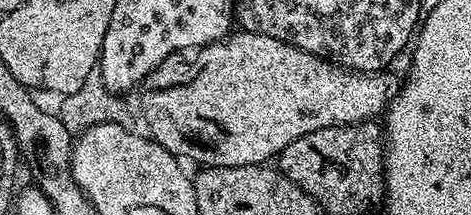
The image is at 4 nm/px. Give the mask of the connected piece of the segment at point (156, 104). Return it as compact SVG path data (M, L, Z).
M243 29L233 30L231 33L224 36L224 38L214 41L213 43L207 43L201 47L191 47L190 49L182 49L181 51L175 51L170 57L166 57L159 65L146 76L143 81L142 86L139 88L138 94L140 94L140 107L144 110L144 123L148 128L146 128L147 134L151 138L155 139L158 145L162 145L166 150L168 150L172 155L179 157L181 160L189 161L188 159L193 159L194 162L200 163L196 165L203 165L204 167L241 167L242 165L254 165L259 163L261 165L267 164L269 161L275 160L282 149L286 149L286 145L290 145L290 141L298 141L298 137L304 137L306 133L312 133L314 129L320 129L322 127L346 127L349 125L364 125L372 119L381 114L387 108L390 96L394 91L394 83L387 79L387 74L384 73L361 73L358 71L349 71L347 67L342 67L334 63L329 63L327 59L321 59L319 55L311 55L306 53L302 49L298 49L294 45L290 45L286 41L278 41L274 37L266 37L262 33L257 31L246 31Z

